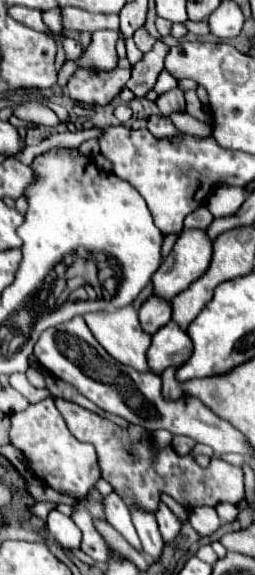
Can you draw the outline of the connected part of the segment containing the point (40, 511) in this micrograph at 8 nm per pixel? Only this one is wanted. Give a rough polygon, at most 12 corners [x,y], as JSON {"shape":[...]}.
{"shape":[[38,502],[30,508],[33,516],[46,524],[49,511],[57,507],[50,502]]}

